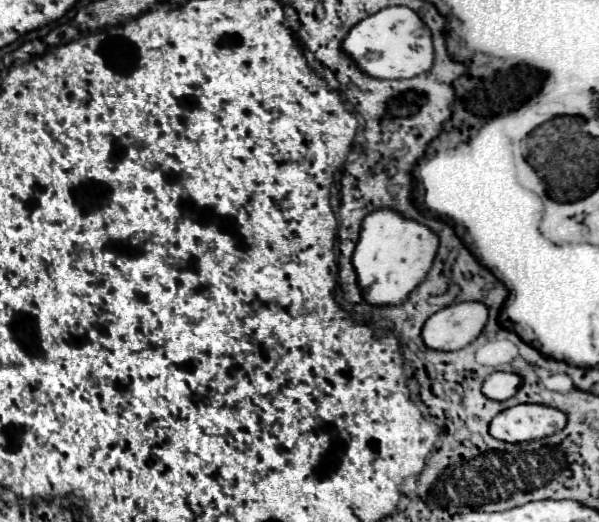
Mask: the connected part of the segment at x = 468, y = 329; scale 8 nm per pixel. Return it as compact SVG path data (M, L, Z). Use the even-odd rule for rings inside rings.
M480 302L450 304L426 320L422 340L430 350L460 350L478 338L486 320L488 310Z

